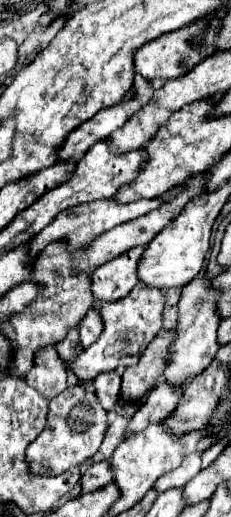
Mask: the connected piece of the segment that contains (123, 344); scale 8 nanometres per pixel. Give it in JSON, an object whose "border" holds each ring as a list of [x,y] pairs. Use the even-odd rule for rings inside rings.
{"border":[[[138,283],[128,293],[128,297],[124,297],[116,303],[96,303],[94,309],[86,311],[86,315],[82,317],[82,321],[78,325],[80,347],[86,347],[86,349],[68,361],[68,369],[82,383],[86,383],[86,381],[92,381],[100,373],[114,371],[118,365],[124,365],[124,367],[136,365],[142,351],[156,337],[156,333],[162,329],[164,301],[166,301],[166,297],[162,291],[150,289],[150,287],[144,287],[144,283]],[[100,317],[102,317],[104,329],[100,325]],[[100,331],[102,331],[102,335],[100,335]]]}

